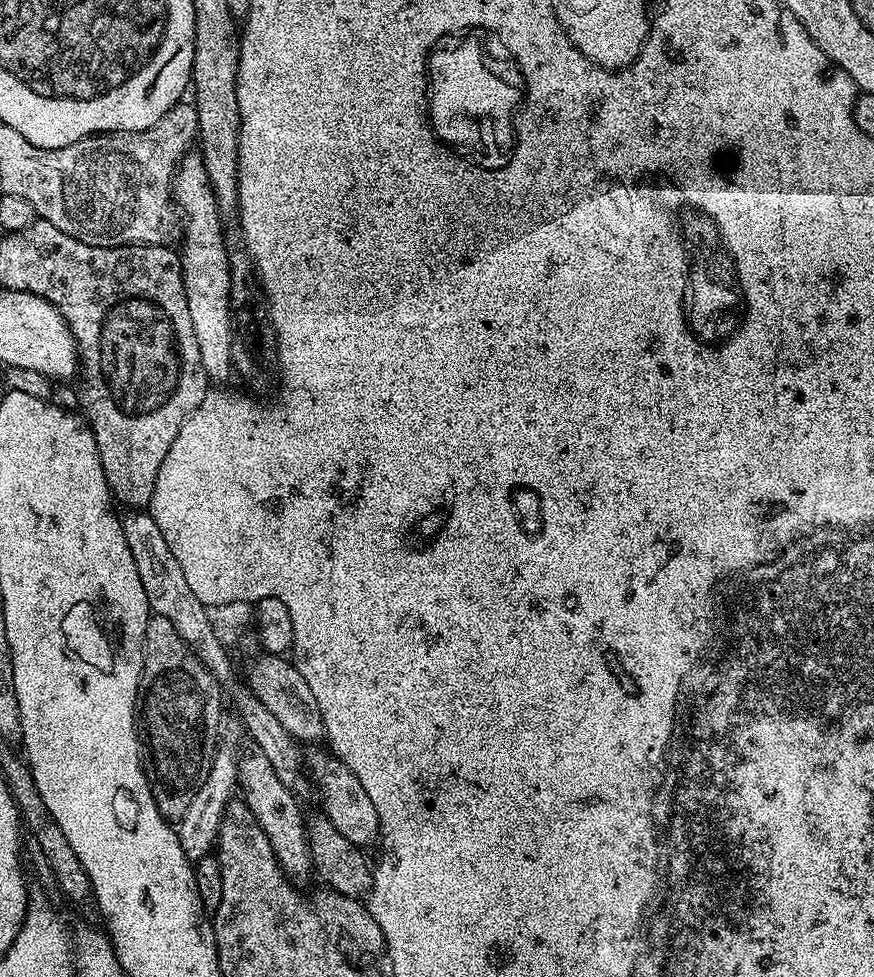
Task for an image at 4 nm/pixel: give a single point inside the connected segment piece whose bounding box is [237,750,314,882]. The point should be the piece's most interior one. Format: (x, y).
(274, 807)

